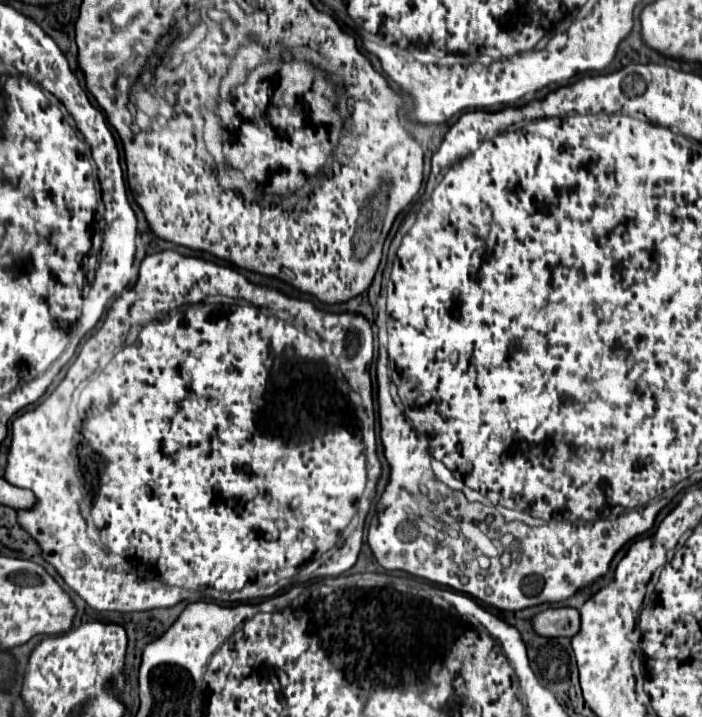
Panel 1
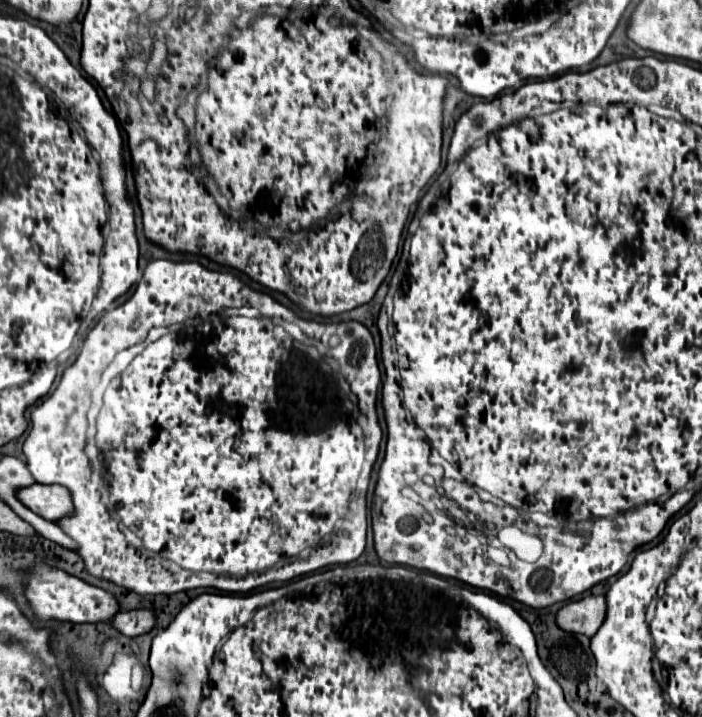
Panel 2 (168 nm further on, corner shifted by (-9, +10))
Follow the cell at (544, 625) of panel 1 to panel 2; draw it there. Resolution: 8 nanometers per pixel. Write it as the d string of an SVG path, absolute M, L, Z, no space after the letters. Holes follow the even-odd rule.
M603 595L583 597L563 605L557 613L557 625L569 633L583 633L593 637L603 625L607 613L607 601Z

